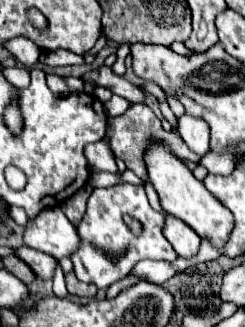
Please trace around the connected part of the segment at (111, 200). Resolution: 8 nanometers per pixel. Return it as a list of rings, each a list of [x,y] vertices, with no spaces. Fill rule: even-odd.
[[[125,183],[125,185],[117,185],[117,187],[109,187],[109,189],[95,189],[89,197],[83,219],[75,225],[79,239],[81,239],[77,251],[71,255],[73,271],[75,271],[77,279],[83,283],[93,283],[93,285],[97,285],[97,289],[107,291],[113,283],[127,277],[131,273],[131,269],[135,267],[135,263],[141,259],[173,261],[177,257],[177,253],[167,243],[167,239],[163,239],[163,233],[161,233],[163,219],[165,219],[165,215],[155,211],[149,205],[143,185]],[[123,215],[131,215],[133,219],[137,219],[141,223],[143,231],[139,235],[135,235],[125,225]]]

